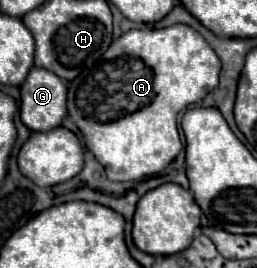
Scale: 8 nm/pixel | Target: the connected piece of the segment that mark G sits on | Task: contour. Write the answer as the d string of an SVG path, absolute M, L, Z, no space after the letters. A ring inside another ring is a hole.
M32 68L20 92L20 118L30 130L46 132L62 124L67 115L67 87L54 72Z

